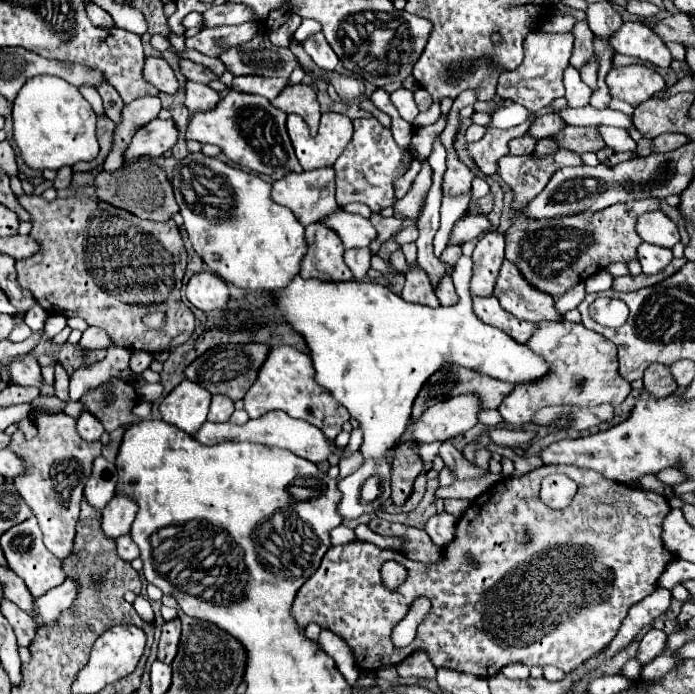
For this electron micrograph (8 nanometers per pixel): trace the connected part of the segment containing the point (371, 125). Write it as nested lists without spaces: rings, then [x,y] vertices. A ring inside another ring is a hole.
[[[375,117],[355,119],[353,121],[355,133],[339,161],[335,163],[335,183],[337,183],[337,203],[341,207],[349,203],[365,203],[371,207],[373,213],[379,213],[385,207],[393,207],[395,197],[395,179],[403,177],[409,171],[411,155],[403,153],[403,149],[391,137],[391,131],[379,125]]]

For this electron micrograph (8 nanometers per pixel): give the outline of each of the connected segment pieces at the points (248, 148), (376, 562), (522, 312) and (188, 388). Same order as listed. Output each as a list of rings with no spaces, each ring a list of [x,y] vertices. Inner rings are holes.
[[[229,89],[213,109],[191,113],[187,123],[187,139],[219,145],[221,151],[241,167],[247,167],[271,179],[281,179],[289,173],[303,171],[289,141],[285,119],[287,115],[281,109],[273,107],[265,97]]]
[[[541,465],[521,477],[505,477],[473,499],[469,509],[457,519],[455,537],[443,547],[437,563],[411,561],[401,551],[381,549],[363,541],[331,547],[319,569],[305,581],[303,589],[299,589],[295,597],[295,621],[299,619],[303,627],[315,621],[343,637],[343,641],[351,647],[359,669],[397,665],[407,655],[423,651],[435,667],[449,667],[477,677],[493,677],[509,663],[525,663],[527,667],[555,665],[569,673],[583,661],[603,651],[617,635],[629,607],[657,589],[659,575],[673,559],[673,553],[661,539],[663,519],[669,511],[671,507],[667,497],[659,493],[607,481],[589,469]],[[551,473],[563,473],[577,483],[573,503],[561,511],[547,507],[539,499],[541,481]],[[467,555],[477,559],[477,567],[465,559]],[[387,559],[403,563],[409,571],[407,581],[397,591],[387,591],[381,585],[379,569]],[[419,595],[431,599],[431,611],[417,627],[415,641],[405,649],[397,649],[389,639],[391,629],[405,617],[407,609]]]
[[[503,261],[497,283],[495,283],[495,297],[499,299],[501,307],[509,311],[513,317],[539,323],[539,321],[559,321],[561,315],[553,309],[555,299],[531,289],[523,277],[519,277],[519,269],[511,261]]]
[[[183,379],[159,405],[161,417],[167,423],[195,435],[207,421],[211,393],[201,385]]]

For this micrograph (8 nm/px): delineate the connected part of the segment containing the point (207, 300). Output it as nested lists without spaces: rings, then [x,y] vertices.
[[[203,271],[189,279],[187,299],[201,311],[213,311],[229,301],[229,289],[221,277]]]

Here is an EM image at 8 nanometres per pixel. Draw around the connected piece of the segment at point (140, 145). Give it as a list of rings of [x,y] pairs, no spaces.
[[[153,119],[147,125],[143,125],[131,139],[129,147],[123,153],[125,163],[137,161],[141,157],[161,157],[165,151],[169,151],[177,141],[177,129],[175,123]]]

